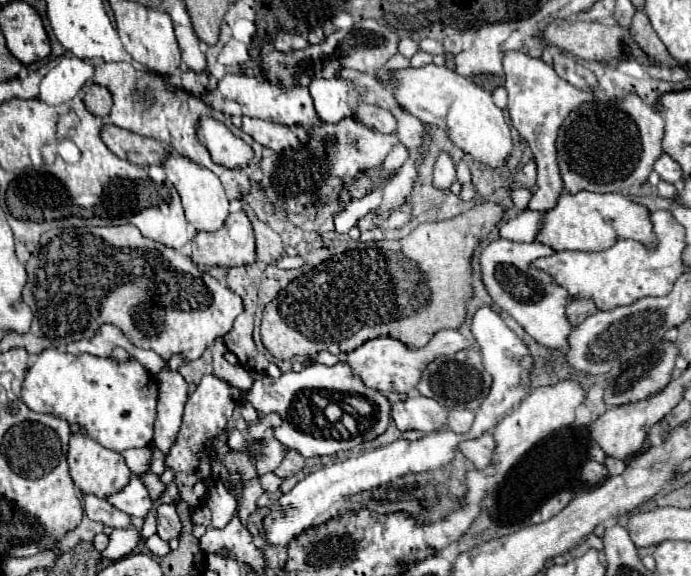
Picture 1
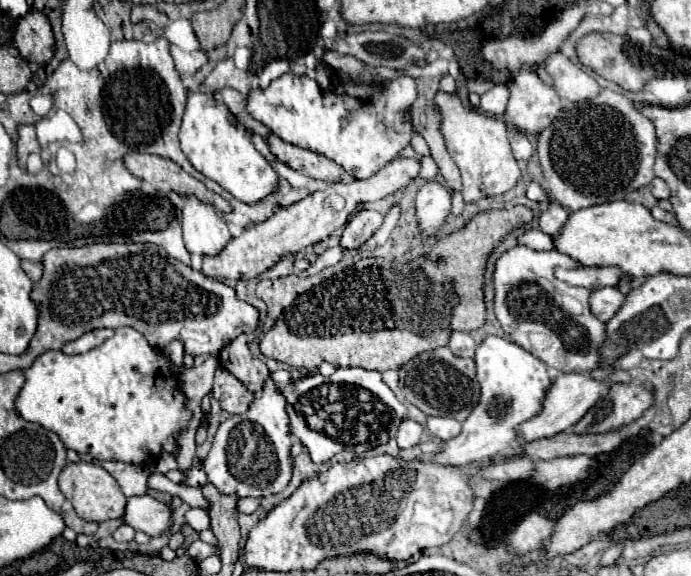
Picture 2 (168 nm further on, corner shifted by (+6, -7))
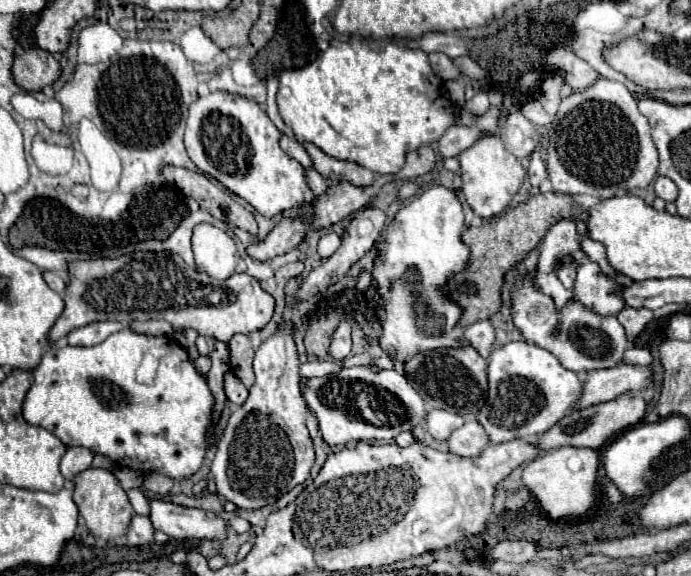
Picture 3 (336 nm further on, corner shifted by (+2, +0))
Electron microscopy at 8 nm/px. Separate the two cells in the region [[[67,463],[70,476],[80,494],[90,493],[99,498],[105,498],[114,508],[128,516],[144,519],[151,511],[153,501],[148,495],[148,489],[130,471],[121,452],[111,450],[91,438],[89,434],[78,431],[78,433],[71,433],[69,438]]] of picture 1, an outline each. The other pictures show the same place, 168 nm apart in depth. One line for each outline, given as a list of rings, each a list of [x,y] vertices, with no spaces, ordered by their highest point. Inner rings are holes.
[[[81,431],[71,433],[67,463],[70,476],[80,494],[90,493],[99,498],[107,498],[109,494],[122,490],[130,481],[131,475],[133,475],[133,472],[126,465],[126,460],[124,460],[121,452],[107,448],[101,442],[91,438],[89,434],[82,434]]]
[[[131,475],[130,481],[122,490],[109,494],[105,498],[109,504],[128,516],[146,518],[153,507],[153,501],[148,495],[148,489],[135,475]]]

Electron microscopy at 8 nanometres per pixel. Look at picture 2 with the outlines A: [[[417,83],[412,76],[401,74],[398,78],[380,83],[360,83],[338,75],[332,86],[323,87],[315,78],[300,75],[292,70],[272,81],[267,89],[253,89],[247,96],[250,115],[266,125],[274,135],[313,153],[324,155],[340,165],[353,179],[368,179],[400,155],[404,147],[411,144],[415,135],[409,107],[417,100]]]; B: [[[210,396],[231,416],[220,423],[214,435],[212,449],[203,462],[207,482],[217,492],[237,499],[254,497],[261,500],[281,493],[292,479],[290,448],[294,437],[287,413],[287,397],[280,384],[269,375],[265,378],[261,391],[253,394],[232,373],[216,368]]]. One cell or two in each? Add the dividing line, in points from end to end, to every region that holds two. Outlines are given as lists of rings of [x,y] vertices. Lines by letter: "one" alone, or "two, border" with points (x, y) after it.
A: one
B: two, border (255, 394), (243, 412), (231, 415)

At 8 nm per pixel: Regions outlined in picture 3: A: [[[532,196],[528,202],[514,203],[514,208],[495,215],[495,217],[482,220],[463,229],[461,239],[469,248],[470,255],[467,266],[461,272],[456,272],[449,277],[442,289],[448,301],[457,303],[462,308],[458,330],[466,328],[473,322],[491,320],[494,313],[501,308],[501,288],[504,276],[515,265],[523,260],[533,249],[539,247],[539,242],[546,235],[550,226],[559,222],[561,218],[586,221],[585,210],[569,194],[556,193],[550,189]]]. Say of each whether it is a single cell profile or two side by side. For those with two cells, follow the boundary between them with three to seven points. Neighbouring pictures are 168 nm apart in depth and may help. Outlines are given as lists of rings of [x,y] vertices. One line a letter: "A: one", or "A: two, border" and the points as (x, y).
A: one

